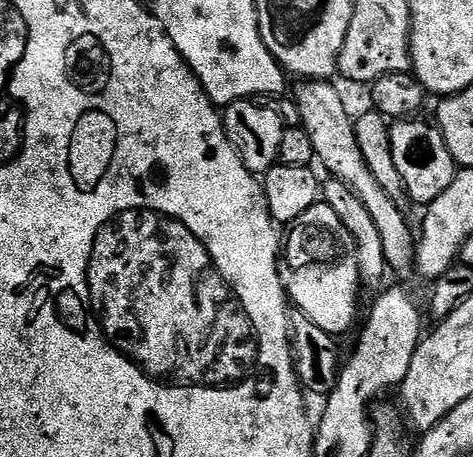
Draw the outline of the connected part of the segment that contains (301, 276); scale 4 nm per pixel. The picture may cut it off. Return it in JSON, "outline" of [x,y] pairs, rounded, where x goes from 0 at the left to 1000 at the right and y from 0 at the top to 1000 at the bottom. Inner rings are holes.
{"outline":[[[679,440],[647,457],[638,475],[615,490],[596,549],[596,584],[603,639],[624,678],[653,696],[693,733],[719,737],[753,707],[761,681],[761,582],[753,575],[748,519],[715,484],[715,466]]]}

